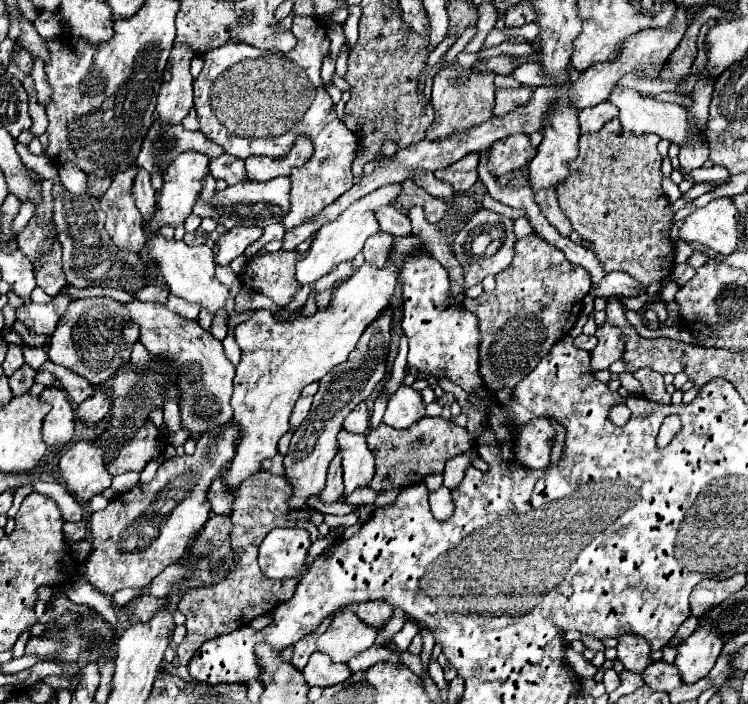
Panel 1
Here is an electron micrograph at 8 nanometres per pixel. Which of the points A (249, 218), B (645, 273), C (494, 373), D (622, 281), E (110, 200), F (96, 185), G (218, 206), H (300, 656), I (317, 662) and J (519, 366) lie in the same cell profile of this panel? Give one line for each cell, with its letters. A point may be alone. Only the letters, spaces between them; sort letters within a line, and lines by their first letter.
A G
B
C J
D
E
F
H
I

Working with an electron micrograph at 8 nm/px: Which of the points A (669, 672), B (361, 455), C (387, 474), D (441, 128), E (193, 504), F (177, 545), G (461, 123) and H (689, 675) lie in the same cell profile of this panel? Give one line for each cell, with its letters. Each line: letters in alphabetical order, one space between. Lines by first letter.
A
B
C
D G
E F
H

